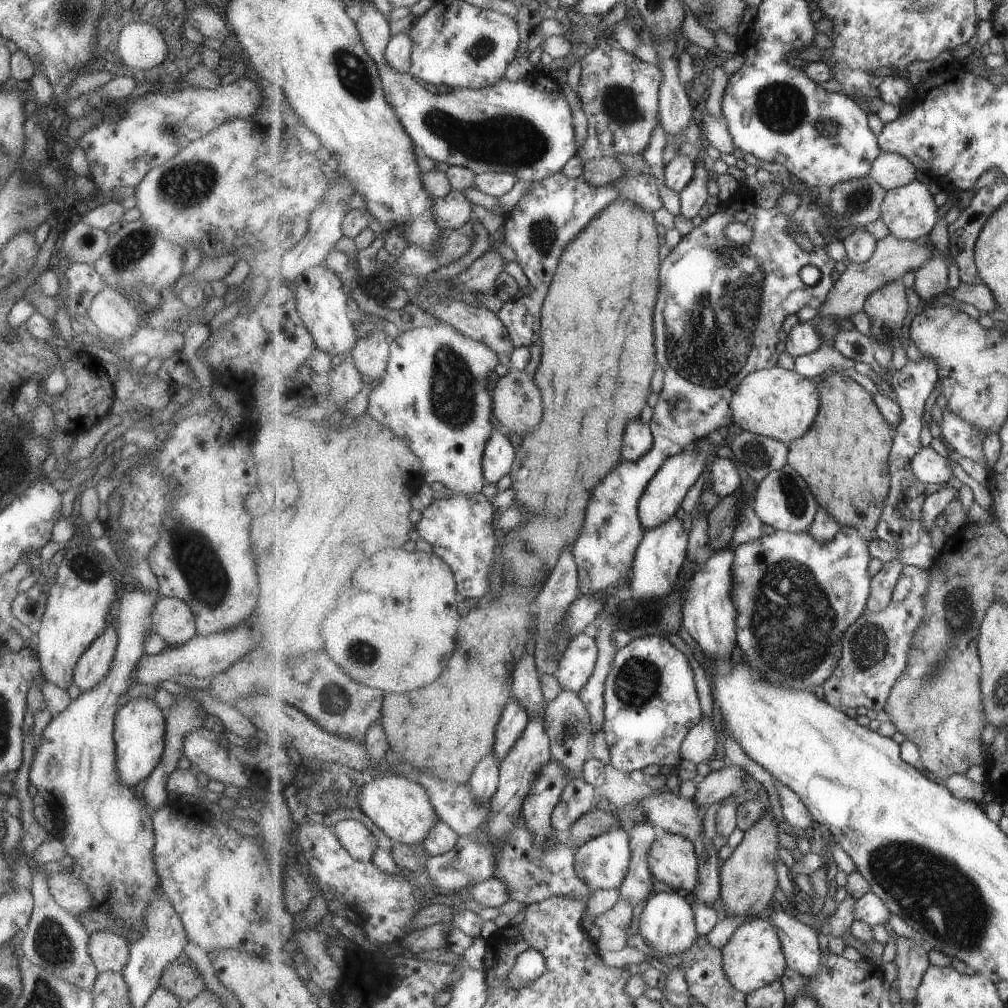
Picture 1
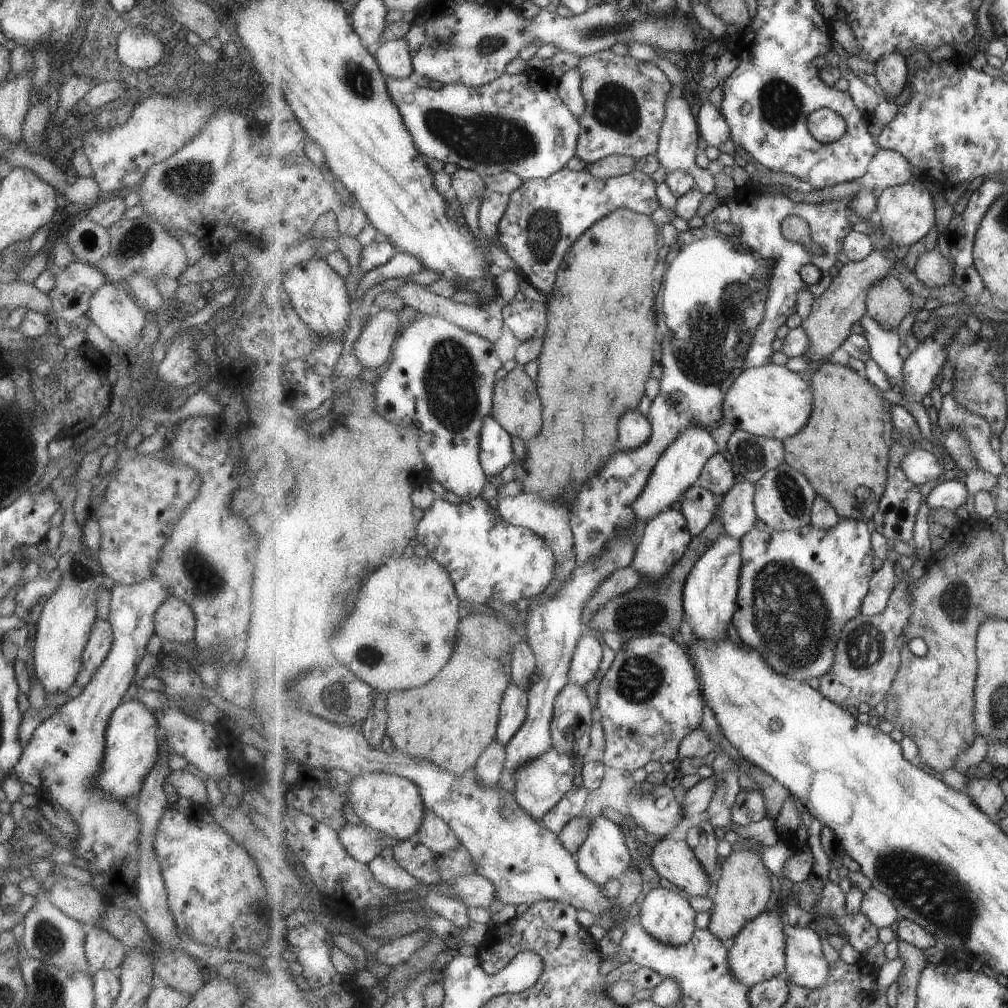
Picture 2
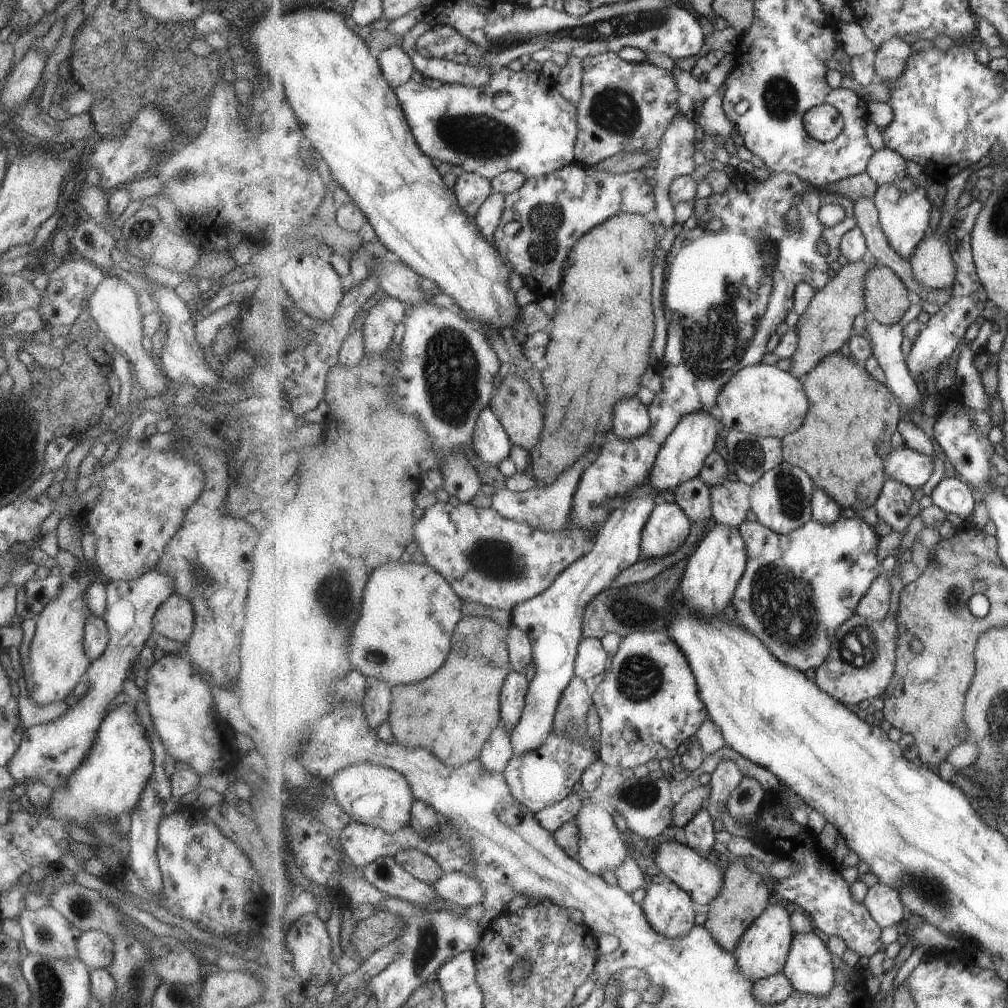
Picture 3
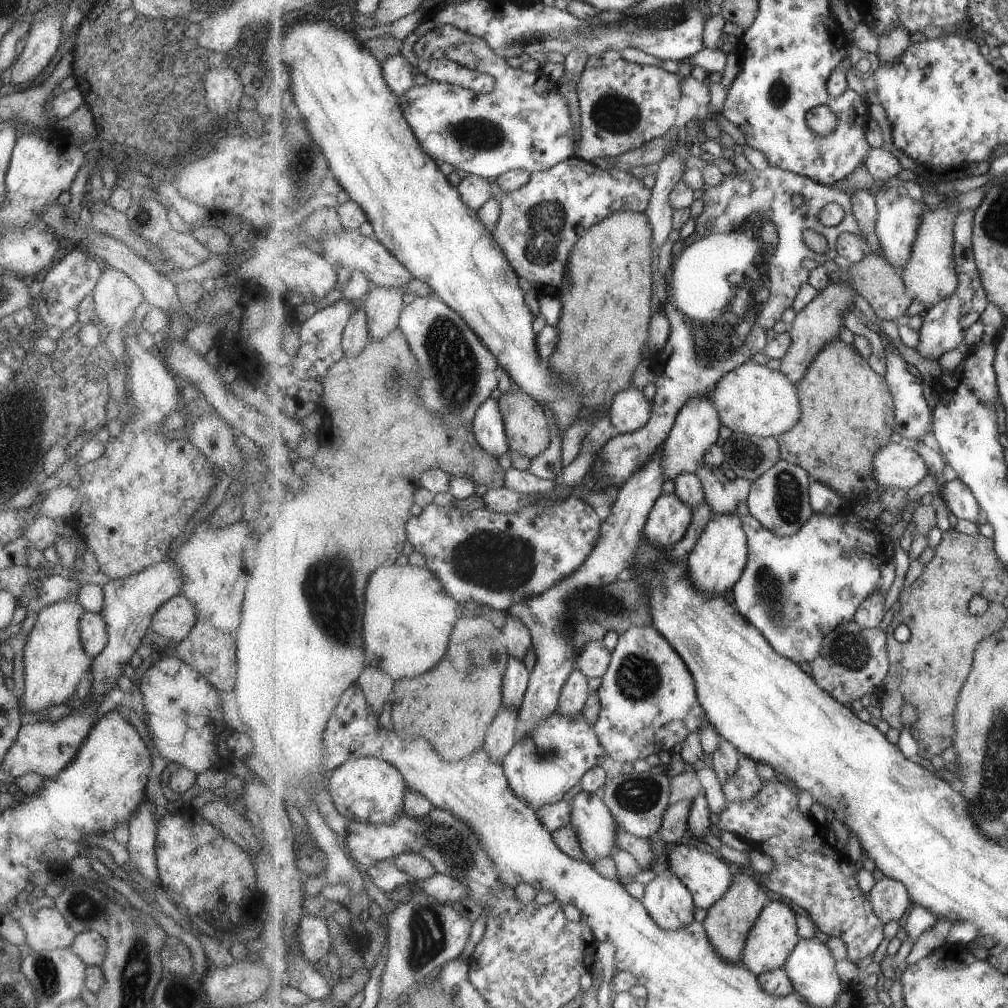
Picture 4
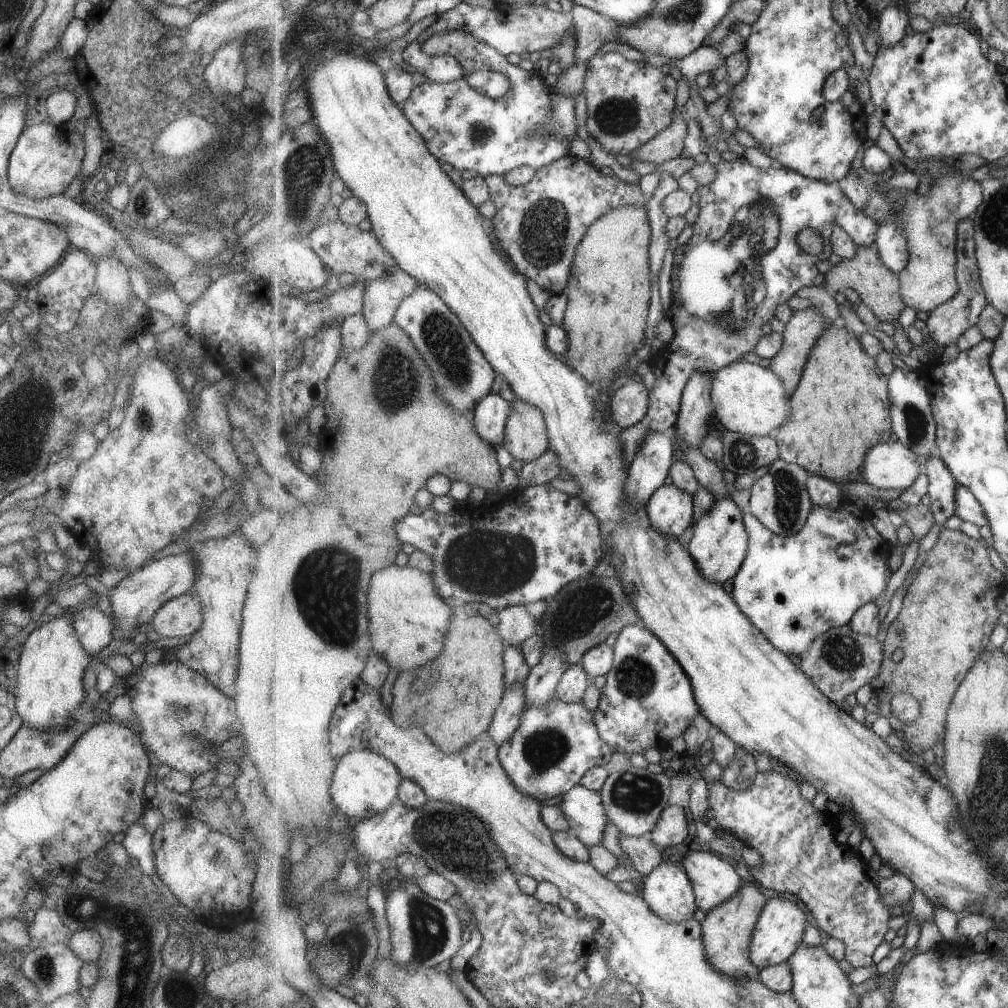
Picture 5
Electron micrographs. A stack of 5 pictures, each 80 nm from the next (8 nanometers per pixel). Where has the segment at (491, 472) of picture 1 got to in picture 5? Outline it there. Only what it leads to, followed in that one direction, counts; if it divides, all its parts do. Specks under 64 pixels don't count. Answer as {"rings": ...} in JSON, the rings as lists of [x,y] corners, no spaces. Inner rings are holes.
{"rings":[[[491,393],[479,401],[474,410],[478,433],[495,448],[505,446],[506,422],[511,411],[512,404],[506,397]]]}

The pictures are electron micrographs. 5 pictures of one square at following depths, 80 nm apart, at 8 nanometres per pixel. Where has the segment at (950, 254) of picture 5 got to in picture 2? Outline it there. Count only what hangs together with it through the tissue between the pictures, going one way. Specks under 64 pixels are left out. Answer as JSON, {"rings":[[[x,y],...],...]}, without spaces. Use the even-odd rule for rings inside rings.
{"rings":[[[934,247],[923,252],[918,257],[915,265],[915,273],[923,284],[929,288],[938,288],[949,285],[954,280],[955,268],[941,252]]]}

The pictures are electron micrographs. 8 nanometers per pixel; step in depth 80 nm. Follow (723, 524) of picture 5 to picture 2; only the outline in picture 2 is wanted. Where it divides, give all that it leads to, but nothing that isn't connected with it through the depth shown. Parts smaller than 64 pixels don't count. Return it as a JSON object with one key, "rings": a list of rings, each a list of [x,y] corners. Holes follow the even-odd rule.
{"rings":[[[723,534],[715,544],[709,546],[705,554],[697,560],[691,570],[684,591],[684,610],[686,621],[697,634],[697,638],[723,640],[727,630],[733,625],[735,612],[738,610],[738,592],[742,587],[743,544],[739,538]]]}

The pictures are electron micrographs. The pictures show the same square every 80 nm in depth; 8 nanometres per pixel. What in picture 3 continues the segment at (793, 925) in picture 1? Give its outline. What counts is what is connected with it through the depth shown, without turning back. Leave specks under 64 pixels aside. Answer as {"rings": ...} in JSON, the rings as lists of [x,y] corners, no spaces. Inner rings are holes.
{"rings":[[[815,930],[806,934],[795,933],[784,974],[794,989],[825,998],[836,984],[834,960],[828,944],[815,934]]]}

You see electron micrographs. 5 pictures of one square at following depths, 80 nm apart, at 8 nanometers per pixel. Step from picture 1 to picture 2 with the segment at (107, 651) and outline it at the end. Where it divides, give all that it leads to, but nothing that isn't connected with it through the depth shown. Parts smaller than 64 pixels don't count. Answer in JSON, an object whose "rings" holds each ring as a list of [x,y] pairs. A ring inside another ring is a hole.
{"rings":[[[95,620],[95,622],[91,624],[89,639],[82,652],[81,662],[83,662],[83,668],[75,685],[83,689],[83,686],[87,684],[88,677],[91,676],[91,672],[93,672],[93,670],[103,662],[103,658],[107,656],[107,650],[111,648],[111,642],[113,642],[113,636],[108,622]]]}

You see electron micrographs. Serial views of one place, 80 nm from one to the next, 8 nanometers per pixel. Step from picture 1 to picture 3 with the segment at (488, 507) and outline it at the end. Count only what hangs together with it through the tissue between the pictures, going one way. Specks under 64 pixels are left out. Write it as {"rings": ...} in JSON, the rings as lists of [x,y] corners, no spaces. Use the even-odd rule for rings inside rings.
{"rings":[[[437,501],[430,508],[424,509],[422,516],[417,520],[413,542],[426,557],[426,563],[433,566],[439,574],[443,574],[443,578],[451,583],[461,600],[478,602],[484,606],[511,612],[520,603],[548,590],[569,566],[588,555],[594,546],[595,538],[593,532],[575,526],[575,520],[571,516],[561,532],[545,532],[527,522],[505,518],[492,507],[483,510],[470,503],[453,506]]]}

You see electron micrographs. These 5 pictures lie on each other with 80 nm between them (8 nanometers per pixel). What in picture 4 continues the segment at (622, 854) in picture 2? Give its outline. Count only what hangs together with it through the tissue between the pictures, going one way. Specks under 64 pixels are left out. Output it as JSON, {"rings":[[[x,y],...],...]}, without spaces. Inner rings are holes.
{"rings":[[[582,790],[572,802],[571,826],[578,831],[578,837],[586,854],[586,860],[591,864],[597,860],[611,857],[618,851],[617,826],[614,814],[607,803]]]}

